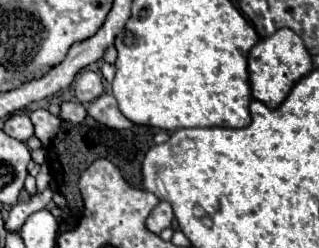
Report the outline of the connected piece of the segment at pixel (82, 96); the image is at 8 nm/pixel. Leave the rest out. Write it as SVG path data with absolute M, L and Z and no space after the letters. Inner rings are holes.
M82 71L76 75L74 81L74 95L80 103L90 103L96 97L100 97L104 93L104 85L102 85L102 75L94 73L94 71Z

